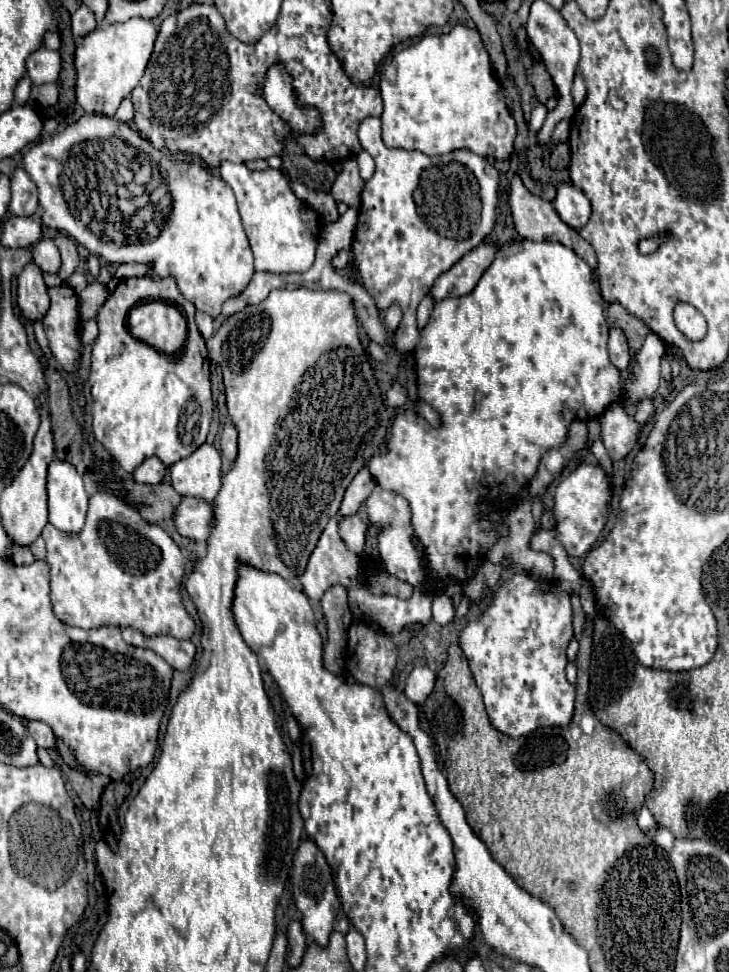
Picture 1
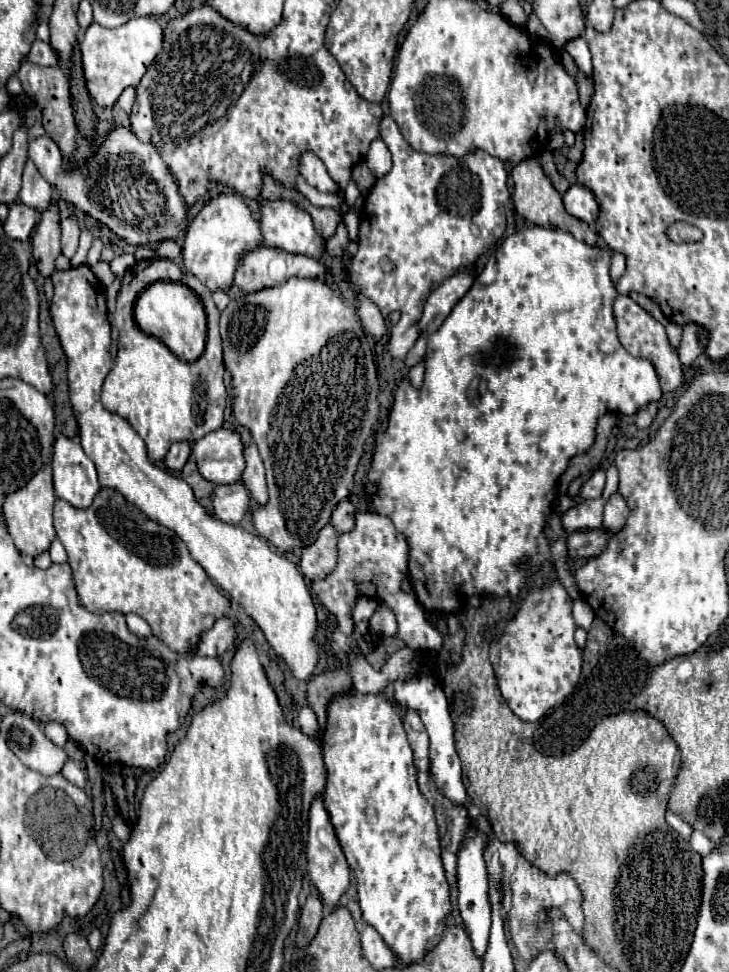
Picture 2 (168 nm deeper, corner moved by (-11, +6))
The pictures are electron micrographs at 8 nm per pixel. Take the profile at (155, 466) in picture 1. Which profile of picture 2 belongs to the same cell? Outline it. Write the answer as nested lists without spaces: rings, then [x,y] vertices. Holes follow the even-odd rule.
[[[177,441],[171,445],[171,449],[165,457],[165,467],[179,473],[185,467],[189,455],[191,455],[191,443],[189,441]]]

